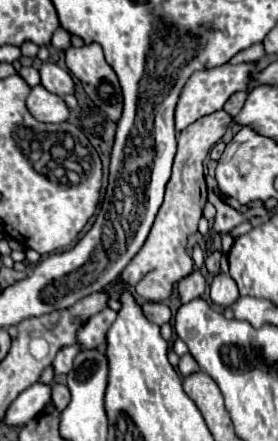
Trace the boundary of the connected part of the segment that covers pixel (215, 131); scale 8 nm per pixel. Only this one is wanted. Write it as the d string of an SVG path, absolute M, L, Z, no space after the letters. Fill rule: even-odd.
M220 110L218 114L200 118L198 122L190 124L186 130L180 132L172 178L166 186L164 204L152 226L150 238L146 240L146 246L142 246L142 250L132 258L132 262L122 272L122 282L126 286L136 286L138 296L152 300L152 302L164 302L172 294L174 284L194 270L192 256L186 252L186 242L188 242L190 232L198 232L202 208L208 200L208 188L204 180L204 160L208 158L212 146L220 142L230 122L232 118L224 110Z

